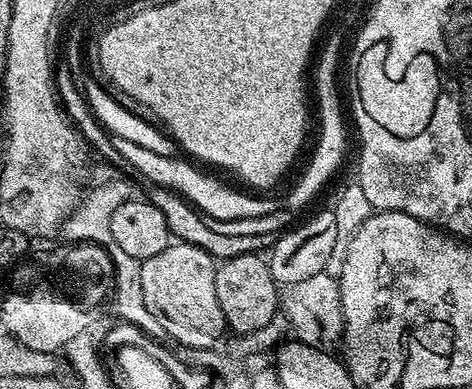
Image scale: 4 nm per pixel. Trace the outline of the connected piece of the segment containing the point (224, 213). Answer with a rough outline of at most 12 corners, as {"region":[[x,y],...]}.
{"region":[[119,134],[141,177],[205,217],[244,222],[244,195],[178,155],[166,134],[154,152]]}

